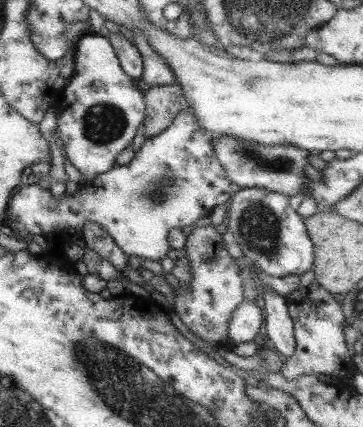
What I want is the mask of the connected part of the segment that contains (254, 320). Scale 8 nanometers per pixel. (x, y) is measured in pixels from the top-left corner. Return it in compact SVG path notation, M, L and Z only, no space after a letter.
M244 301L234 310L230 318L228 333L234 343L248 343L258 337L262 323L264 323L264 311L256 302Z

